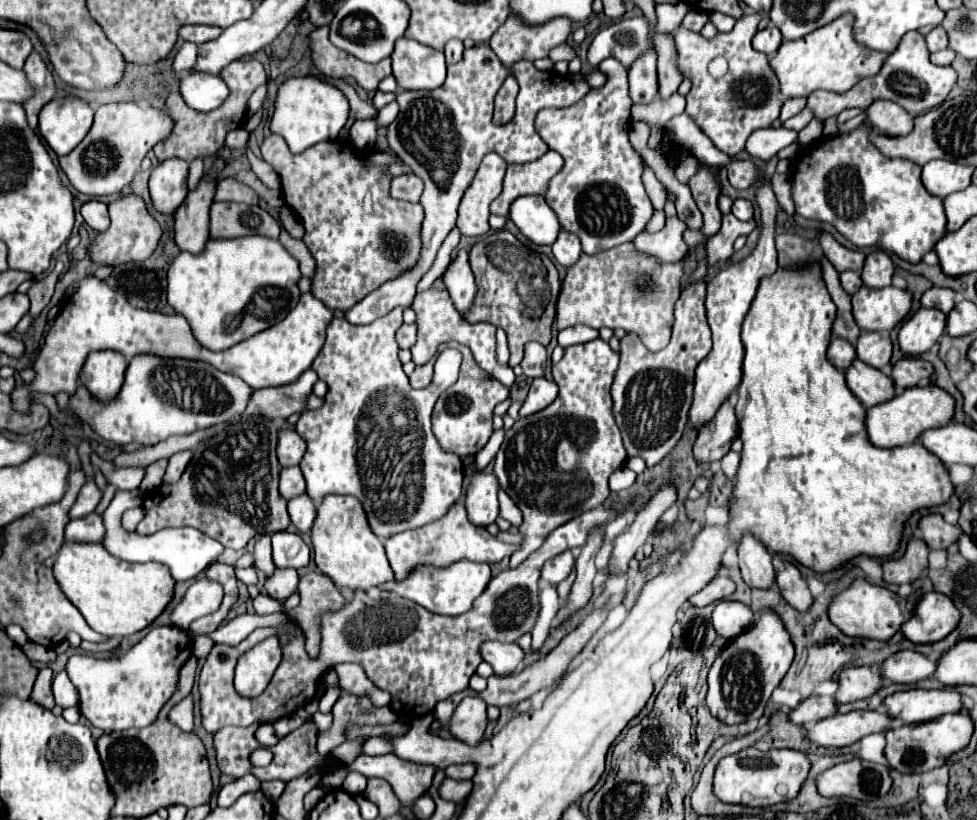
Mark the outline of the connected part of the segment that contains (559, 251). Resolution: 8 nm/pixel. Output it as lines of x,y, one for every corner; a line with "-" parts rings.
560,231
558,241
554,241
554,245
552,245
552,253
554,253
554,257
560,265
570,267
572,263
578,261
578,257
582,253
582,247
580,247
580,241
574,233

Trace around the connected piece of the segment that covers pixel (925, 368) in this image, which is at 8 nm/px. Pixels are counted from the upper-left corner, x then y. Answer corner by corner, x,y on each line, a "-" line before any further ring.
908,357
908,359
900,359
894,365
892,379
898,389
908,389
908,387
916,387
922,379
930,381
932,373
934,373
934,367
928,361

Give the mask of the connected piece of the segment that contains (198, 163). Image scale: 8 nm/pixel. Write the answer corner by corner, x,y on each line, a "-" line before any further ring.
196,157
192,163
190,163
190,177
188,177
188,187
194,189
198,185
198,181
202,179
204,175
204,163
202,163
202,157

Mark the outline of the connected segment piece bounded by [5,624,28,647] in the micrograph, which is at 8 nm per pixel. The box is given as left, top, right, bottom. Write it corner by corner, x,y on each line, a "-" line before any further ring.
16,624
8,625
5,628
6,633
8,633
8,637
14,641
18,646
22,647
27,641
28,637
26,637
26,633
22,631
21,627

